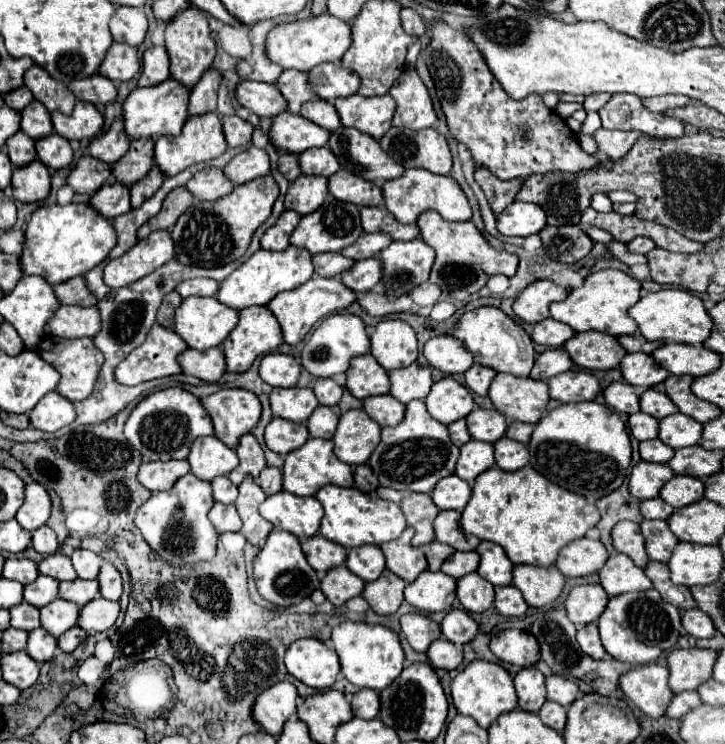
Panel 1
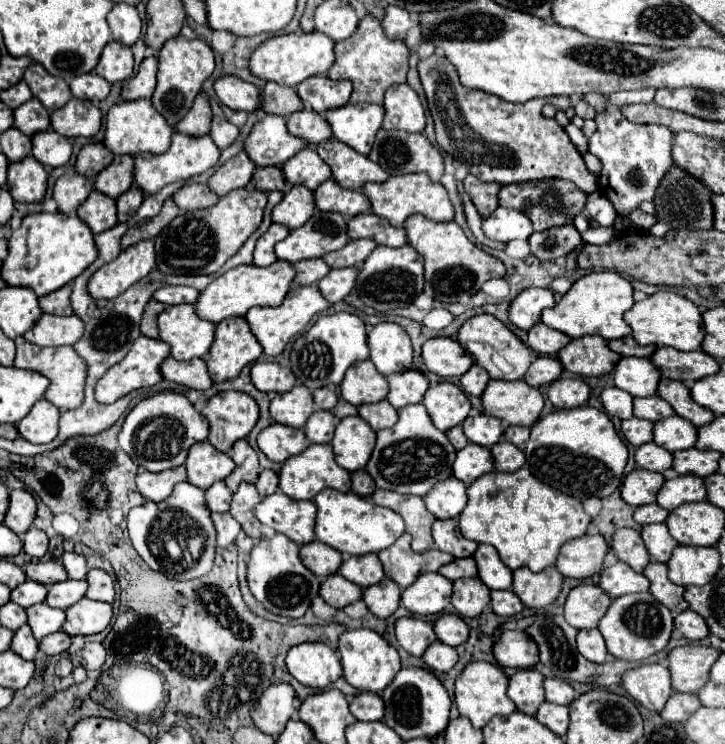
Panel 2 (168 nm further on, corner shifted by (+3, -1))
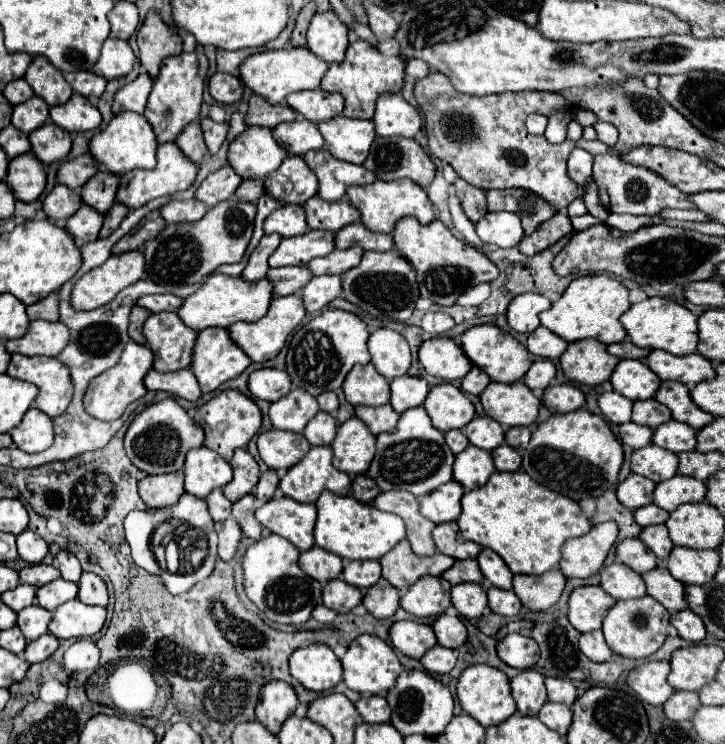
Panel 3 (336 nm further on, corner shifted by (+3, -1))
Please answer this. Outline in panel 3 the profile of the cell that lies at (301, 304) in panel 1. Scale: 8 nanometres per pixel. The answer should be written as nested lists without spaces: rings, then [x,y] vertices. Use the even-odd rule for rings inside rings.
[[[293,294],[293,296],[283,296],[283,298],[273,298],[273,300],[271,300],[271,306],[269,306],[269,312],[267,312],[263,318],[259,318],[259,320],[253,322],[253,324],[245,324],[245,322],[231,324],[231,326],[227,328],[227,332],[229,332],[231,340],[233,340],[253,362],[267,362],[267,360],[275,358],[275,356],[281,352],[287,336],[289,336],[291,330],[303,320],[303,316],[305,316],[305,306],[301,304],[301,298],[299,298],[297,294]]]

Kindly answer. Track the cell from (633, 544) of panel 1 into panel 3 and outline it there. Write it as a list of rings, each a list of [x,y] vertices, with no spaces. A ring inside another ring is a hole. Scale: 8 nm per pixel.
[[[639,538],[619,542],[617,558],[637,574],[645,574],[657,566],[657,556],[653,556],[653,552]]]

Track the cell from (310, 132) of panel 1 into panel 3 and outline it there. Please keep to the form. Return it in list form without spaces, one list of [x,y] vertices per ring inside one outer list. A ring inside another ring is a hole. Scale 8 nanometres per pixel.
[[[245,128],[227,152],[227,164],[243,178],[265,178],[285,160],[285,152],[273,140],[269,128]]]

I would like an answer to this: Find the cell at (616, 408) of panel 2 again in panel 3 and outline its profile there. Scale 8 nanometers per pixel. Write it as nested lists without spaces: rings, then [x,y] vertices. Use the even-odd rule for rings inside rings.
[[[603,392],[599,396],[599,408],[603,416],[615,424],[625,424],[631,420],[631,406],[633,402],[617,392]]]

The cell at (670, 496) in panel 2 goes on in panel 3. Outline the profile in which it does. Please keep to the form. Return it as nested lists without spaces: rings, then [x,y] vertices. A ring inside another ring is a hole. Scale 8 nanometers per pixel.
[[[677,474],[671,480],[659,482],[653,494],[653,502],[667,512],[673,512],[677,506],[687,502],[701,502],[707,494],[707,486],[691,476]]]

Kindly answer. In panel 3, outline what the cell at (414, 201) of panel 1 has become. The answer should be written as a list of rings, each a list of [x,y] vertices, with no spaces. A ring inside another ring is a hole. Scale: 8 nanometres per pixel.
[[[375,180],[373,184],[365,184],[365,186],[349,186],[347,198],[349,204],[361,212],[361,224],[371,232],[391,234],[393,224],[403,216],[413,216],[421,224],[429,224],[435,220],[435,210],[431,200],[427,198],[425,190],[417,188],[411,180],[393,180],[393,182]]]

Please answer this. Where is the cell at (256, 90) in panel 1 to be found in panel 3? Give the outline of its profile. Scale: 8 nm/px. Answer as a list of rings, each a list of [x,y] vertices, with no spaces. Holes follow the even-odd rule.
[[[215,72],[209,80],[209,94],[219,104],[235,104],[243,96],[243,84],[237,76]]]

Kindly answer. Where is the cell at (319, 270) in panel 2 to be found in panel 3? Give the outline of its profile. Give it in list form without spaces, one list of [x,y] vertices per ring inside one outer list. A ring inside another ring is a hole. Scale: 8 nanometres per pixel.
[[[285,266],[285,268],[271,268],[265,278],[273,284],[275,296],[289,296],[289,294],[299,294],[301,288],[313,276],[307,266]]]

